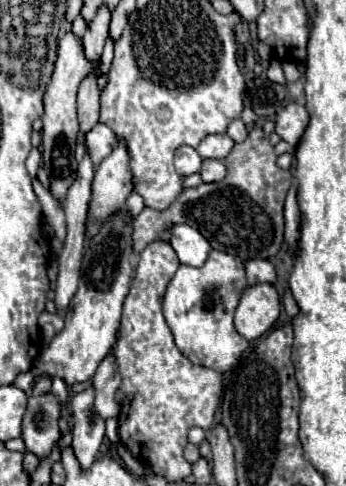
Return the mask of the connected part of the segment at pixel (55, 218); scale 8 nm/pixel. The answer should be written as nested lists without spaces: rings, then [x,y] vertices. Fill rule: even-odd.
[[[37,177],[33,179],[33,187],[35,187],[35,195],[39,197],[45,221],[53,227],[55,237],[63,243],[65,241],[65,213],[61,211],[59,203],[53,199],[53,195],[49,193],[49,189],[45,189],[43,183]]]

